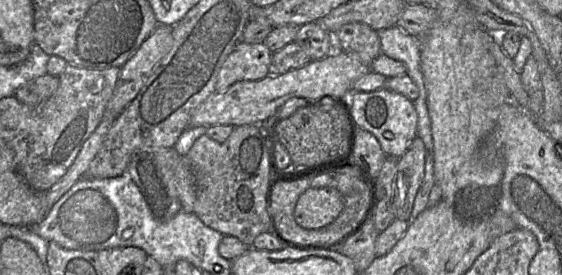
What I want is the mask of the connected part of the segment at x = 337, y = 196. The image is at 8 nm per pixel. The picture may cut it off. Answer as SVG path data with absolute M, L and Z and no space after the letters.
M311 188L303 192L294 209L296 223L305 229L320 229L337 219L344 208L344 197L335 188Z

